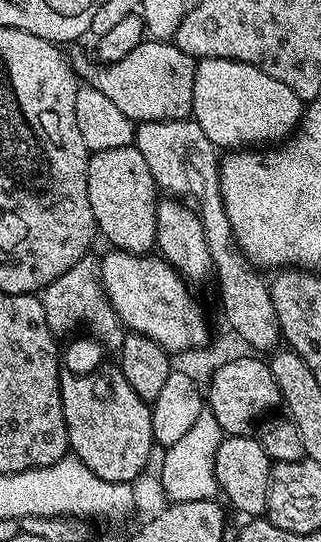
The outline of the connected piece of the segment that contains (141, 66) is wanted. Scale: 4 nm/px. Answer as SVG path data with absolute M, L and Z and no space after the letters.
M148 38L137 45L129 57L121 57L121 61L106 65L98 62L85 64L83 71L81 67L81 75L90 87L101 89L101 93L105 93L105 97L109 97L109 101L125 113L125 117L138 125L185 119L191 115L196 62L192 55L176 47L174 42Z

